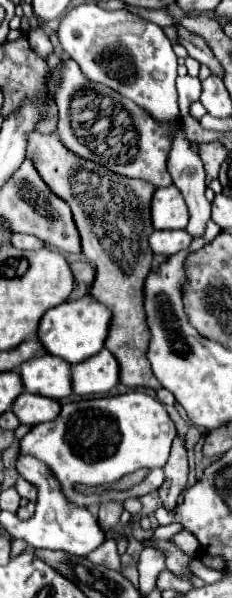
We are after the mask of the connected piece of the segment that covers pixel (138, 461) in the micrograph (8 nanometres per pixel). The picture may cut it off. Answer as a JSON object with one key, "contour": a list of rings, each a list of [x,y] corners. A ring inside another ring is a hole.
{"contour":[[[132,391],[116,397],[66,403],[54,421],[32,427],[20,439],[18,455],[30,455],[34,459],[40,459],[50,469],[52,477],[58,479],[64,497],[74,505],[90,507],[104,501],[124,503],[130,497],[148,495],[162,485],[164,481],[162,467],[168,459],[174,435],[176,427],[168,417],[166,407],[146,393]],[[142,467],[150,469],[148,477],[128,491],[108,491],[104,495],[80,495],[74,491],[76,483],[82,485],[114,483]]]}

